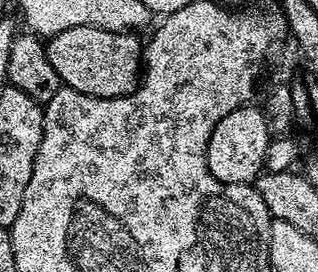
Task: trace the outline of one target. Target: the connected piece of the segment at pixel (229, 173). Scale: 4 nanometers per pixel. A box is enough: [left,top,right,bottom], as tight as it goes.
[207,103,271,185]

